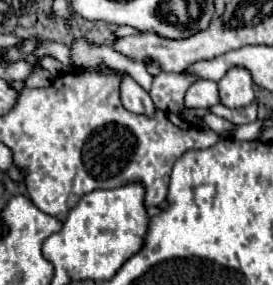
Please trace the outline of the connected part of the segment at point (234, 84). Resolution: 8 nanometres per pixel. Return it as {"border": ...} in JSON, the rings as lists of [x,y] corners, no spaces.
{"border":[[[233,68],[219,80],[219,98],[227,108],[243,108],[255,100],[251,76],[243,68]]]}

